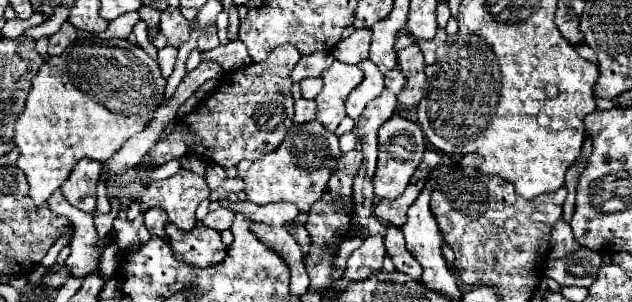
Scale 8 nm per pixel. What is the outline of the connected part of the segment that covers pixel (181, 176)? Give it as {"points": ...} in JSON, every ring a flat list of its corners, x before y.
{"points":[[181,168,175,176,153,182,141,196,139,206,143,214,155,206,163,208,169,216,169,222,187,232,195,228,195,210,201,200,209,198,209,192,211,190,201,176]]}

